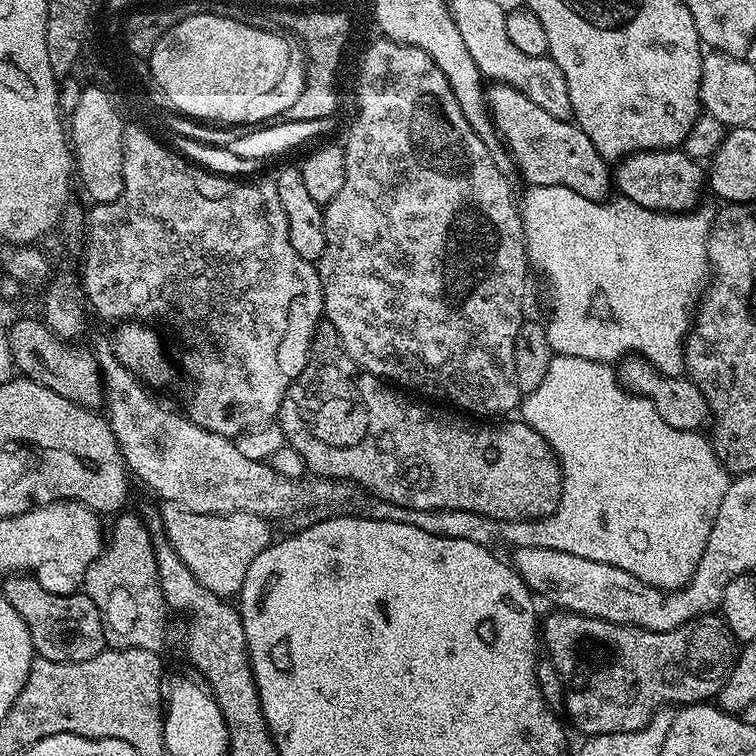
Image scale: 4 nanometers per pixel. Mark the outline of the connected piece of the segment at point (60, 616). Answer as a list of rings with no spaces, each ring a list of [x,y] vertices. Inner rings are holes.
[[[12,574],[2,584],[6,602],[18,610],[26,630],[30,630],[32,647],[41,660],[50,662],[82,662],[94,658],[105,651],[104,620],[98,606],[83,591],[77,590],[69,596],[59,596],[56,592],[47,592],[32,574]]]

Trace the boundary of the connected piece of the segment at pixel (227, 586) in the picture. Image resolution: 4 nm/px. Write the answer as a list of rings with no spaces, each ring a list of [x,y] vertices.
[[[164,504],[159,514],[168,544],[174,546],[178,558],[186,562],[190,574],[194,574],[194,578],[216,596],[239,597],[250,562],[254,562],[254,558],[258,558],[258,554],[262,554],[262,550],[266,550],[274,540],[272,528],[268,525],[271,523],[258,514],[194,514],[182,510],[177,504]]]

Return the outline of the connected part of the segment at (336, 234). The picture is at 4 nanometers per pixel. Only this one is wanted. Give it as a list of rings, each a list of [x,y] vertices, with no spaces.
[[[379,39],[365,50],[364,61],[360,64],[360,113],[348,132],[348,141],[342,144],[346,158],[346,182],[342,182],[342,190],[338,190],[324,208],[326,250],[322,250],[322,258],[318,261],[324,316],[327,323],[334,326],[340,336],[340,345],[350,354],[352,361],[385,382],[401,389],[413,388],[436,400],[449,400],[454,407],[473,412],[468,413],[473,417],[500,416],[515,408],[517,411],[522,393],[514,370],[514,338],[522,323],[520,307],[524,304],[524,275],[530,272],[524,247],[524,219],[520,217],[517,197],[516,200],[512,197],[512,188],[500,173],[503,172],[501,165],[494,162],[482,138],[478,138],[470,122],[466,122],[466,114],[462,114],[462,106],[458,106],[458,98],[454,98],[454,90],[450,90],[450,82],[446,74],[438,70],[434,58],[413,44]]]

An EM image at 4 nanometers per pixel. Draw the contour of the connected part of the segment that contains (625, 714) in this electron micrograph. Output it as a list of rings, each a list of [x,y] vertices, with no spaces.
[[[552,610],[545,620],[543,617],[542,644],[548,647],[547,655],[564,683],[563,711],[568,712],[573,726],[584,732],[585,737],[611,732],[633,732],[648,725],[655,712],[665,706],[672,706],[668,704],[683,706],[697,703],[698,697],[715,697],[718,692],[717,681],[692,680],[692,668],[731,665],[738,648],[738,641],[732,637],[728,623],[719,614],[699,616],[691,624],[683,624],[669,632],[655,632],[563,610]]]

